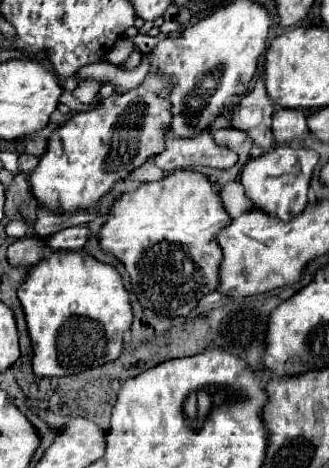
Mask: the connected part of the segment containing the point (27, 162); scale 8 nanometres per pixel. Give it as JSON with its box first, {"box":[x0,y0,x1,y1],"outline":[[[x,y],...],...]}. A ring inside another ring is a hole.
{"box":[17,153,39,173],"outline":[[[21,153],[17,163],[19,163],[19,169],[21,169],[21,171],[25,171],[25,173],[31,173],[31,169],[35,169],[35,167],[37,167],[39,159],[37,159],[35,155],[29,155],[29,153]]]}

